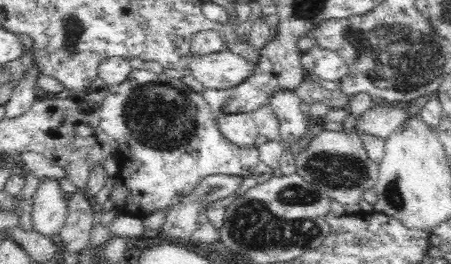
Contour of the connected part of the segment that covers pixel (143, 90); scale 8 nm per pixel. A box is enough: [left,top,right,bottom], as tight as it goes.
[99,70,275,230]

